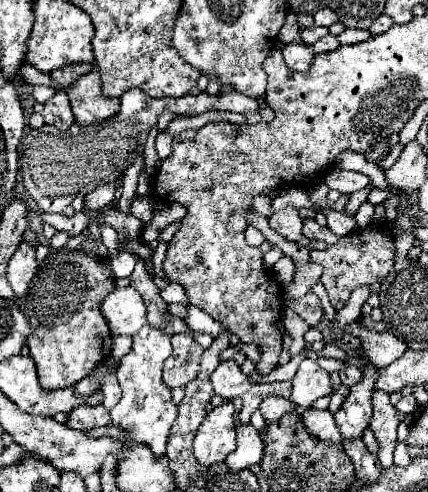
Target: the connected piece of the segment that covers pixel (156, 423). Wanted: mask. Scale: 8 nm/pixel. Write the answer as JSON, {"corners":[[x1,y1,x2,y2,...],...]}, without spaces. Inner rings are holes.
{"corners":[[169,319,163,321,163,327,143,325,137,335,133,335,131,351,119,361,117,379,123,389,121,401,111,409,113,425,121,425,127,429,125,445,145,443,151,447,155,457,165,455,165,445,169,437,169,429,177,419,177,405,171,401,171,389,163,383,163,363,171,355,171,341,169,333,165,333,165,325]]}

